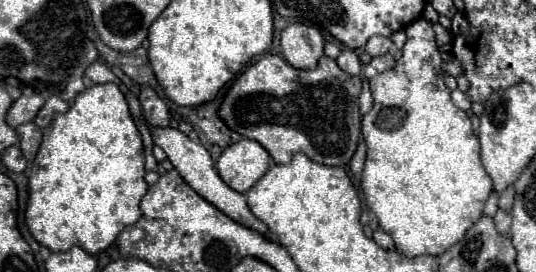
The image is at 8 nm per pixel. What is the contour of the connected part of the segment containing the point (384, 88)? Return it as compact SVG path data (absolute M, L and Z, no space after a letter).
M418 18L406 28L406 36L402 58L390 70L370 80L374 108L362 118L362 136L368 144L362 192L368 208L376 214L380 226L394 238L402 254L440 256L452 244L460 242L468 228L482 216L484 202L492 192L492 180L480 162L478 138L468 114L450 100L450 88L444 84L440 66L442 54L432 24Z

